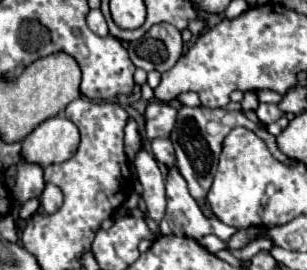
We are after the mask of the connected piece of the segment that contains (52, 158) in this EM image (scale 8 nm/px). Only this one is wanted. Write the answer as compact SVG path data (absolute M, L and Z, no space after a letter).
M57 114L39 124L21 144L21 158L27 164L39 164L45 168L49 164L65 162L77 152L79 130L67 120L67 116Z

